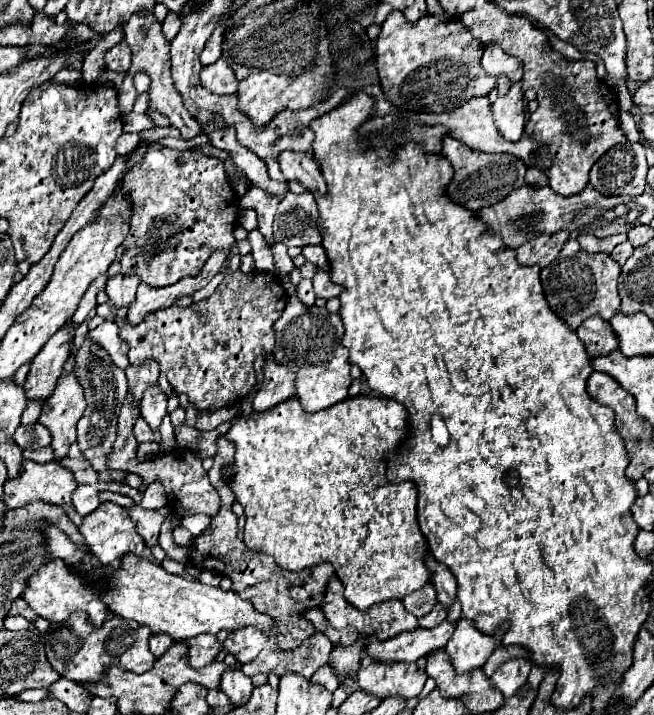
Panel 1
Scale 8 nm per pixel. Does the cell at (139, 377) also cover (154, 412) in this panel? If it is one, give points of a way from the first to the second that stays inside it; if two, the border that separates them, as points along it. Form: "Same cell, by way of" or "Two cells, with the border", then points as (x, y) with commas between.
Two cells, with the border (138, 406), (140, 405), (140, 400), (144, 395), (144, 390), (147, 390), (148, 386), (151, 386), (153, 383), (158, 383)

